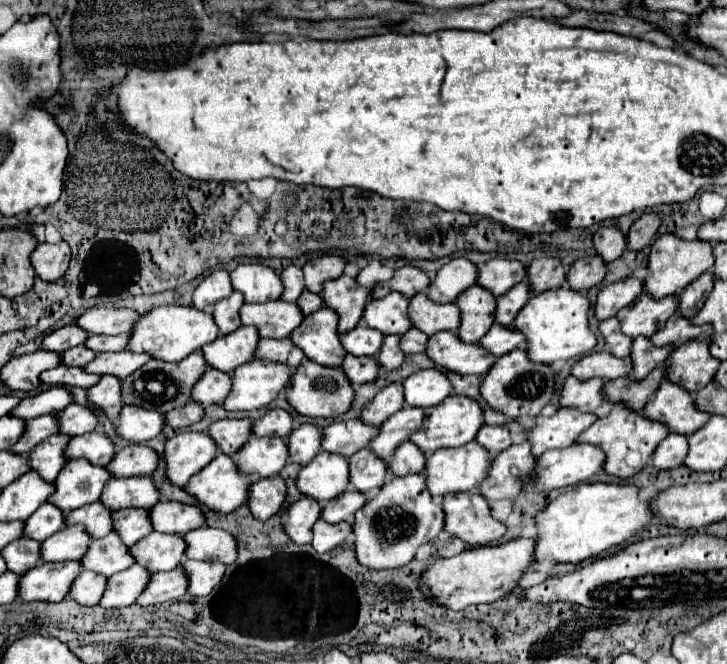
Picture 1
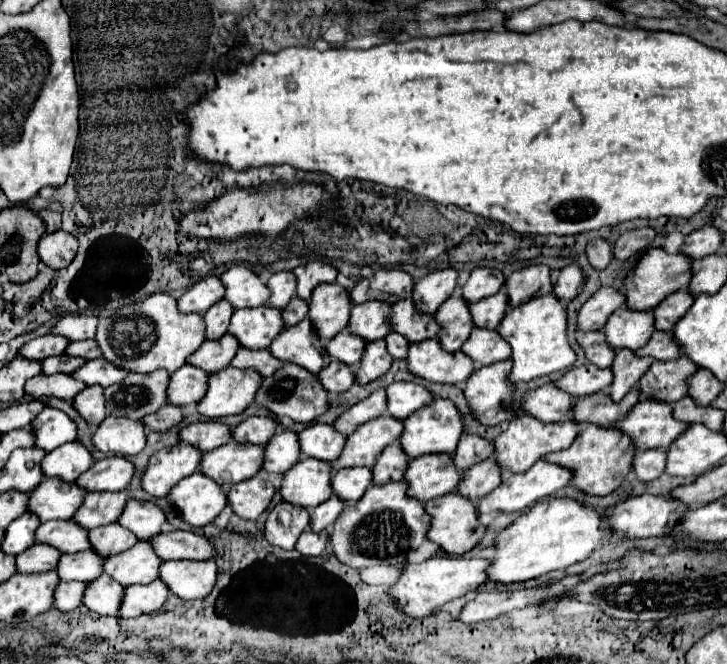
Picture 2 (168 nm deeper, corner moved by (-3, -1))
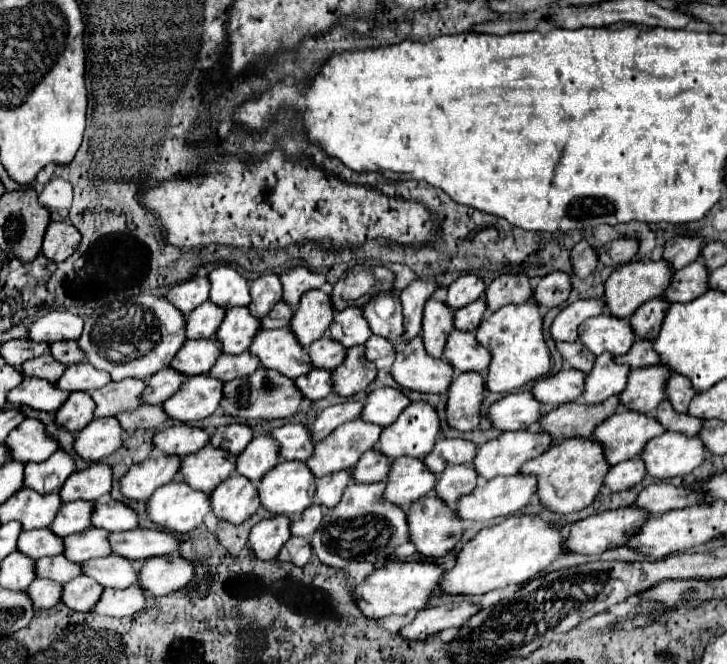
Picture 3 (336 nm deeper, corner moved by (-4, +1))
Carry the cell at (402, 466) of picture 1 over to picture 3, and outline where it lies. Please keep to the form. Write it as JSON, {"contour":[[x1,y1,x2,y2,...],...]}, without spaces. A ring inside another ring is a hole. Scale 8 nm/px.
{"contour":[[370,449,370,451,366,451,360,457,358,465,352,471,352,477,358,483,386,481,388,479,388,473,390,473,390,465,392,465,392,461,384,453,376,451,376,449]]}

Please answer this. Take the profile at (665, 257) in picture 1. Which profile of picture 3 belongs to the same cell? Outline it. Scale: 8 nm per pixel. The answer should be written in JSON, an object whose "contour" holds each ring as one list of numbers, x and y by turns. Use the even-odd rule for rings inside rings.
{"contour":[[666,259,660,261,630,261,622,267,618,267,606,281,606,307,612,315,618,317,630,317,640,305,654,297,662,297,664,291,670,287,672,281,672,267]]}

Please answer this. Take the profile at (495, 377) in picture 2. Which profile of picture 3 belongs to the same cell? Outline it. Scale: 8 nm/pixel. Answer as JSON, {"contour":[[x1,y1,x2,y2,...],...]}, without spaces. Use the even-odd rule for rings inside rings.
{"contour":[[460,373,448,389,446,419,454,429,474,431,480,423,480,409,486,397,484,377,480,373]]}

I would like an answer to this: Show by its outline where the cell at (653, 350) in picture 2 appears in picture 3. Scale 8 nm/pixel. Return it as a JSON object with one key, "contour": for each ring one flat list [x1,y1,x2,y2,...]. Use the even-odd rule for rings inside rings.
{"contour":[[636,339,632,349,626,355,620,355,616,361,618,363,626,363,632,369,638,369,638,367,648,367,648,365,660,363,660,357,654,351,654,341,650,341,650,339]]}

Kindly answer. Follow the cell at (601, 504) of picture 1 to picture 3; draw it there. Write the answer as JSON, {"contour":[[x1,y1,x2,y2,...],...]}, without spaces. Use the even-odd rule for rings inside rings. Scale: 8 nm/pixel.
{"contour":[[512,515,498,525,484,527,470,543,458,553,458,563,446,571,440,589,444,593,468,593,480,595,510,583,524,585,544,569,548,569,560,555,564,555,562,529,554,523,546,523,532,515]]}

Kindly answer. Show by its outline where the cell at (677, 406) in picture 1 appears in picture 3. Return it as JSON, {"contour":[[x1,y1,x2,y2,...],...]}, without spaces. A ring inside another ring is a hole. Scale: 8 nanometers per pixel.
{"contour":[[624,409,620,413,614,413,614,417,608,417,606,423,594,431,594,439,602,441,606,459,610,465,616,465,620,461,638,457,644,451,646,443,664,431,666,429,658,419]]}

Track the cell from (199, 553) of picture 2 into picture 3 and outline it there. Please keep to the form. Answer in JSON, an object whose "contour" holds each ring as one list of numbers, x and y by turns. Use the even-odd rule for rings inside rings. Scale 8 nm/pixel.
{"contour":[[132,529,122,533,112,533,110,545,114,553,132,561,170,555,180,549,180,541,172,533,154,531,154,529]]}

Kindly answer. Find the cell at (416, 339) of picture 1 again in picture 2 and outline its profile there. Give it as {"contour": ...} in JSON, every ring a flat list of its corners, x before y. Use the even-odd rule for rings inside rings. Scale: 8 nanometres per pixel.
{"contour":[[391,331,391,335,385,335,385,345,387,345,387,353,393,357,393,359,405,359,407,357,407,349,409,349,409,343]]}

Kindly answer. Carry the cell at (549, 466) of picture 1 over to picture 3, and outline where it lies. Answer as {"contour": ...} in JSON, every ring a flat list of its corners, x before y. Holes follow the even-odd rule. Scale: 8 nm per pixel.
{"contour":[[508,475,480,483,470,495,458,501,458,515,472,521,488,521,496,517,514,515,526,507,538,491,534,475]]}

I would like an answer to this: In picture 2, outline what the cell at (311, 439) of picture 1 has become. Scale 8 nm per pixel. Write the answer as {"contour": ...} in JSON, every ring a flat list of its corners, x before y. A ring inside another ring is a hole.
{"contour":[[283,431,273,435,269,443,265,445,265,463,261,465,261,471,265,473,285,473,293,463,297,463,301,451,299,451,299,439,293,431]]}

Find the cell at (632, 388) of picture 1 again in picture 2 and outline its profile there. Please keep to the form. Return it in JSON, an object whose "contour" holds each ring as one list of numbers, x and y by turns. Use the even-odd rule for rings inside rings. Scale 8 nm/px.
{"contour":[[633,387,619,403,613,403,607,393,593,393,587,397,579,397,573,405,573,421,575,423,593,423,599,427,611,427,615,421,623,419,629,409,639,401,639,389]]}

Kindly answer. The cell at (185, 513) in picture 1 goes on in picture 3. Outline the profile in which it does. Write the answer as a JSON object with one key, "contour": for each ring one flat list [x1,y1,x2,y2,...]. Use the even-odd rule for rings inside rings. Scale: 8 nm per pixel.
{"contour":[[110,495,100,497,94,507,94,527,106,531,132,531,138,529,138,515,122,501,114,501]]}

